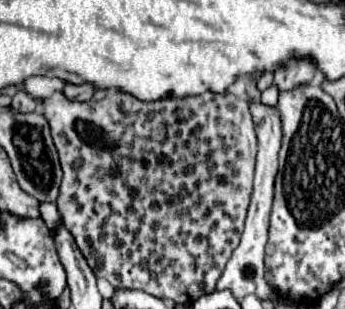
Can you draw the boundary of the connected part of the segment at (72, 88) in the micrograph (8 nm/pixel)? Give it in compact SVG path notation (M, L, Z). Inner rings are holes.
M67 83L63 93L69 97L69 99L75 99L75 101L89 101L95 93L95 85L93 83L81 83L81 85L75 85L75 83Z

